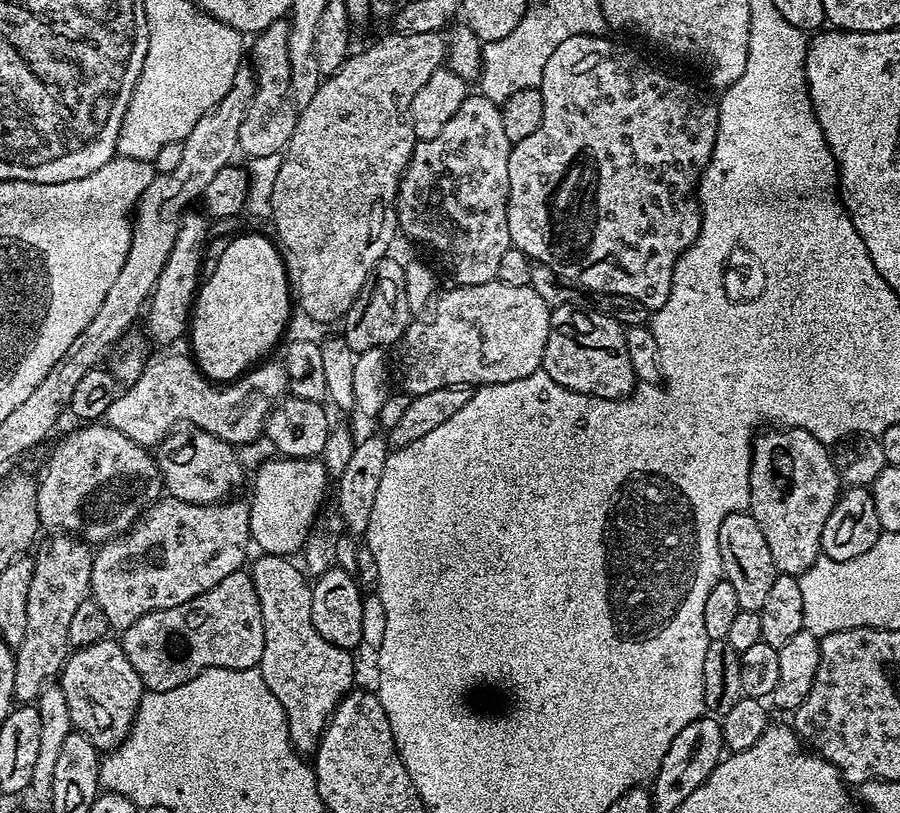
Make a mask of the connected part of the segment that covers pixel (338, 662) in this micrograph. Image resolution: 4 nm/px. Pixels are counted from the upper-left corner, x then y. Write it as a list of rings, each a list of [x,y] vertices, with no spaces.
[[[260,554],[257,557],[256,561],[251,561],[250,575],[254,590],[258,590],[264,627],[264,645],[258,667],[274,698],[282,702],[292,747],[301,754],[312,754],[319,746],[324,727],[334,710],[342,698],[353,691],[352,679],[356,676],[353,653],[334,646],[334,642],[326,642],[326,638],[314,630],[309,577],[297,565],[296,569],[287,556]]]

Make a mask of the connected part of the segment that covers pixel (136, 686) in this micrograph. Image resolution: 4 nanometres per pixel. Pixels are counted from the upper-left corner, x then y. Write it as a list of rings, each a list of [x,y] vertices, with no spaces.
[[[109,638],[102,642],[94,642],[94,646],[75,649],[65,660],[58,677],[62,694],[66,694],[66,706],[70,710],[73,729],[86,734],[86,738],[90,738],[90,742],[94,742],[94,746],[104,754],[111,752],[128,737],[140,699],[146,691],[144,683],[138,678],[138,670],[134,670],[134,666],[130,666],[130,658],[126,658],[123,643],[116,641],[115,644],[114,640]]]

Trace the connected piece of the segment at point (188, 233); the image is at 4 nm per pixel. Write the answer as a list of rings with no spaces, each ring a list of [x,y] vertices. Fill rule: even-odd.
[[[189,210],[184,213],[184,217],[182,218],[182,222],[178,226],[178,238],[174,238],[174,250],[170,250],[170,258],[166,258],[166,266],[162,266],[162,274],[158,274],[158,282],[154,286],[154,290],[152,291],[152,295],[150,297],[150,301],[147,303],[146,306],[146,316],[148,314],[148,332],[147,335],[150,337],[152,335],[152,340],[156,344],[172,344],[175,342],[176,339],[179,338],[180,335],[185,335],[186,329],[189,327],[190,324],[190,317],[192,314],[193,307],[196,302],[196,294],[197,291],[202,283],[202,277],[200,275],[200,267],[202,266],[202,262],[204,261],[204,252],[208,248],[208,242],[210,239],[210,231],[208,232],[208,224],[210,225],[210,220],[207,215],[203,211],[200,210]]]

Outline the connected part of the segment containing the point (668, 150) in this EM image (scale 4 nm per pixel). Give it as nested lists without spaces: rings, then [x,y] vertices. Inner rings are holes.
[[[603,35],[566,38],[566,42],[562,42],[562,46],[554,50],[554,54],[550,54],[550,62],[546,62],[546,70],[542,70],[542,82],[539,86],[542,94],[542,126],[538,126],[538,130],[534,130],[530,138],[522,138],[522,142],[513,144],[510,154],[510,238],[512,247],[526,253],[529,260],[550,266],[550,270],[569,285],[577,284],[592,292],[605,292],[608,296],[625,296],[628,300],[637,300],[647,310],[655,310],[662,306],[662,302],[666,302],[666,298],[670,298],[677,258],[696,241],[700,233],[698,189],[700,175],[710,162],[718,134],[718,107],[713,101],[711,104],[706,97],[699,96],[686,81],[675,80],[674,77],[659,72],[638,53],[604,39]]]

